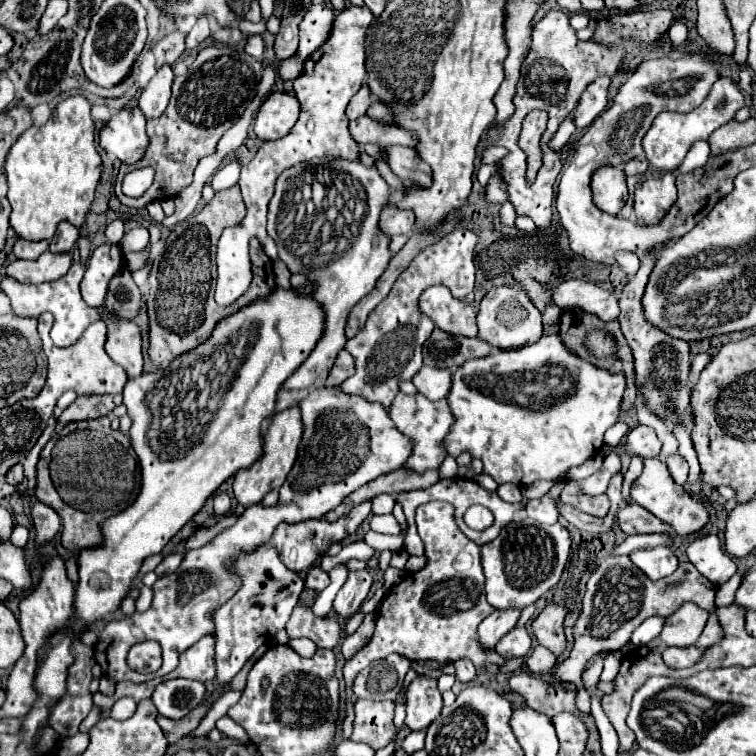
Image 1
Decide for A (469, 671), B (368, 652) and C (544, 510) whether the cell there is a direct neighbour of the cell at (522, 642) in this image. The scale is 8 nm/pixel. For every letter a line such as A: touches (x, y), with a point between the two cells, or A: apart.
A: apart
B: touches (499, 655)
C: apart

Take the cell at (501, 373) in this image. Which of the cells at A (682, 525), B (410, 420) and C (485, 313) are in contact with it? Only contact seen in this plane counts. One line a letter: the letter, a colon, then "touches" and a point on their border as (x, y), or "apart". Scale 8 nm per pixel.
A: apart
B: touches (449, 428)
C: touches (518, 347)

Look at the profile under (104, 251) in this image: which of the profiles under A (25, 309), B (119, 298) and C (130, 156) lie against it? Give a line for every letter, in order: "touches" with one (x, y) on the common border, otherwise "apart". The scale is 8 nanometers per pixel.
A: touches (80, 291)
B: touches (109, 282)
C: apart

